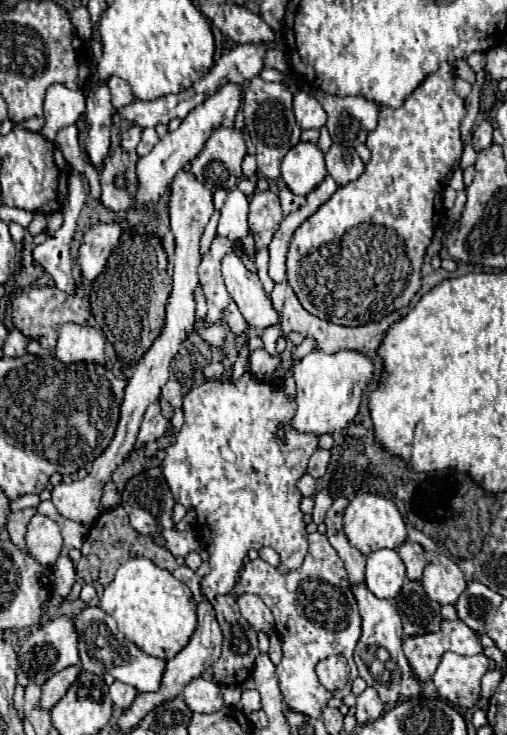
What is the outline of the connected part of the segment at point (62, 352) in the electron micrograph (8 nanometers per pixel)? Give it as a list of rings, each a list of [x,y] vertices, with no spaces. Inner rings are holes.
[[[66,323],[62,325],[60,335],[58,335],[56,357],[62,363],[74,363],[74,361],[106,363],[104,343],[106,343],[104,335],[96,331],[94,327]]]

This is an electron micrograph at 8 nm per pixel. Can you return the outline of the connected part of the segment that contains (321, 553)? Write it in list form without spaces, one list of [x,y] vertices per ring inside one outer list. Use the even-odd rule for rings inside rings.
[[[312,533],[308,537],[310,549],[300,569],[290,571],[286,575],[278,573],[276,567],[268,565],[260,557],[248,561],[240,573],[240,581],[234,587],[234,595],[254,593],[258,595],[266,607],[274,613],[276,631],[282,639],[282,661],[276,665],[276,675],[280,681],[280,691],[284,703],[298,713],[306,713],[310,717],[320,717],[322,707],[332,697],[346,697],[352,689],[352,681],[358,677],[358,669],[354,665],[352,653],[360,637],[360,613],[350,589],[344,561],[338,557],[336,549],[328,543],[326,535]],[[328,655],[344,655],[350,663],[350,681],[340,691],[326,691],[316,677],[316,663],[326,659]]]

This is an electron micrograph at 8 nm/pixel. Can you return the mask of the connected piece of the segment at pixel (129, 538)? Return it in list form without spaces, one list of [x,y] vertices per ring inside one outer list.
[[[118,505],[118,507],[112,509],[112,511],[104,511],[104,513],[94,521],[94,525],[92,525],[92,529],[90,529],[90,533],[86,535],[86,541],[84,541],[84,545],[82,545],[82,555],[90,555],[90,553],[94,553],[96,557],[100,557],[100,561],[102,561],[100,579],[98,579],[100,585],[108,585],[108,583],[114,579],[114,573],[118,571],[118,567],[120,567],[124,561],[132,559],[134,555],[136,555],[136,557],[142,557],[142,555],[144,555],[146,559],[154,561],[158,567],[168,569],[168,571],[174,571],[174,569],[178,567],[178,563],[176,563],[176,559],[174,559],[174,555],[172,555],[170,551],[166,551],[166,549],[162,549],[160,545],[156,545],[150,537],[142,537],[140,533],[136,533],[136,531],[128,525],[128,515],[126,515],[126,511],[124,511],[122,505]]]

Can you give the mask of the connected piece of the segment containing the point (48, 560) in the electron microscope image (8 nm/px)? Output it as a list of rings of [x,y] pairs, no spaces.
[[[34,515],[26,531],[26,547],[30,555],[44,567],[52,567],[62,551],[60,527],[46,515]]]

